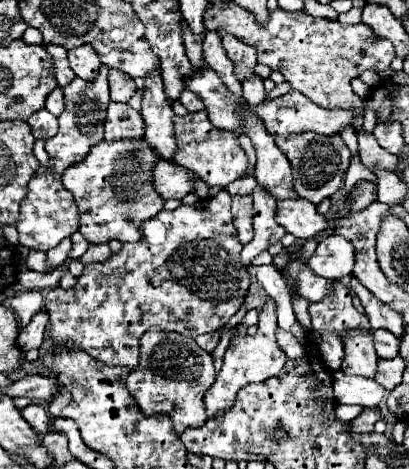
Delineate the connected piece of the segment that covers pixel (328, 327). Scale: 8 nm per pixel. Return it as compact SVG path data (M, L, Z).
M341 282L333 286L333 292L325 300L311 302L309 314L313 332L321 336L319 350L323 354L325 364L331 370L339 370L343 360L343 344L341 344L343 332L353 328L369 330L367 316L353 308L351 292Z

